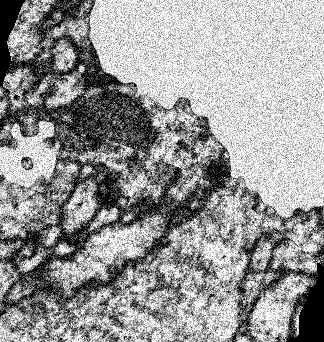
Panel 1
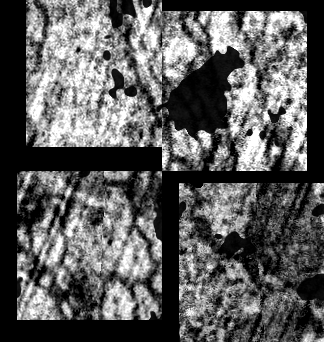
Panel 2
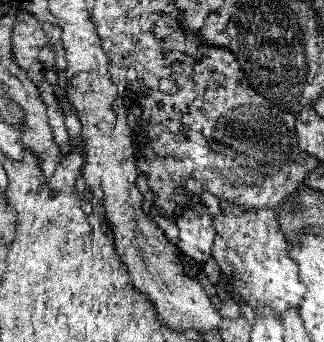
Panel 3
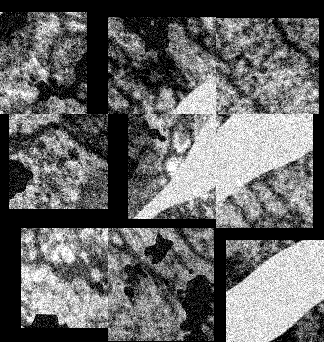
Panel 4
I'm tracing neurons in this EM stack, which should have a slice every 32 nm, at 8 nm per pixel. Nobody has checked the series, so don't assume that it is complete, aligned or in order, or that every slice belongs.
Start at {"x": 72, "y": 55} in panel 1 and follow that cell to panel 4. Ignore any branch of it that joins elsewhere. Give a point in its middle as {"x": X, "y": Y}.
{"x": 182, "y": 141}

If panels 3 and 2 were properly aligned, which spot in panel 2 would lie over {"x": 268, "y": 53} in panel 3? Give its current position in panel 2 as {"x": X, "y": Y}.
{"x": 282, "y": 234}

